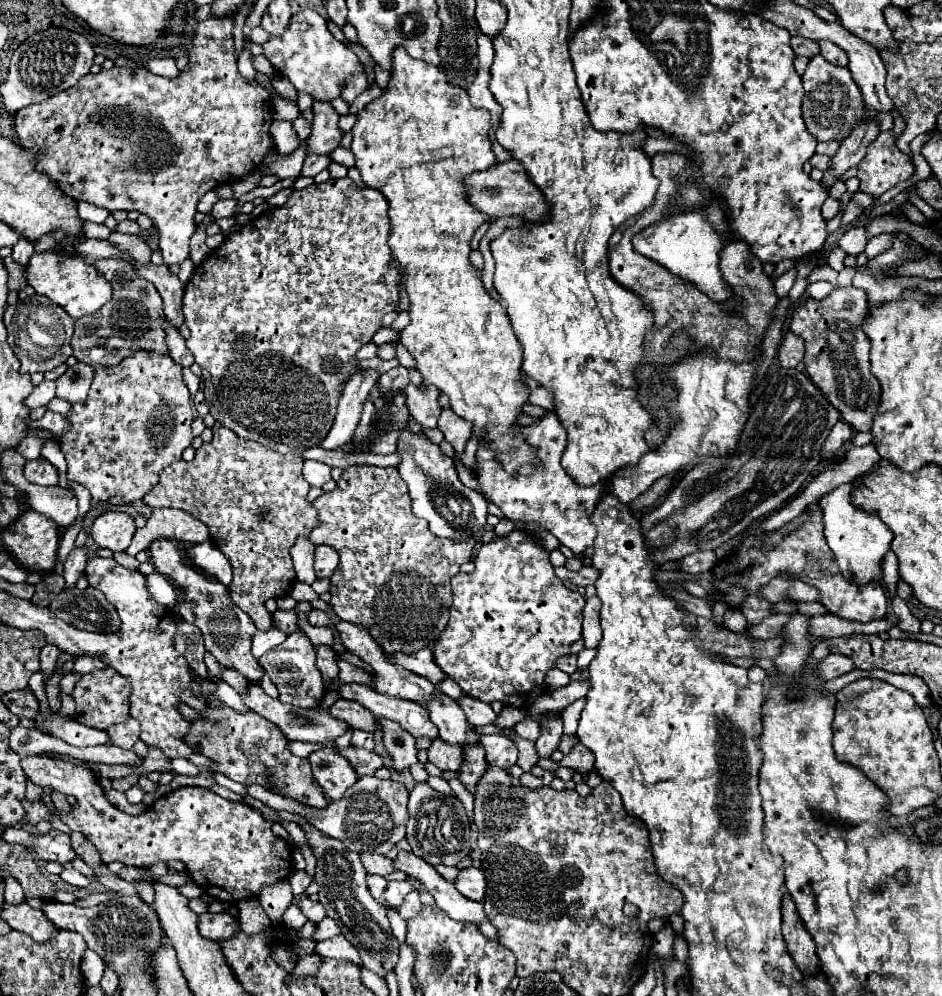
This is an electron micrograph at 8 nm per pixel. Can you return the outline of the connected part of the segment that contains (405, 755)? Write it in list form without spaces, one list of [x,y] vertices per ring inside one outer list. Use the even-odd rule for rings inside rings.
[[[379,719],[381,735],[387,753],[393,759],[393,767],[401,772],[405,767],[411,767],[417,763],[417,747],[415,737],[411,737],[409,731],[405,731],[399,723],[391,719]]]

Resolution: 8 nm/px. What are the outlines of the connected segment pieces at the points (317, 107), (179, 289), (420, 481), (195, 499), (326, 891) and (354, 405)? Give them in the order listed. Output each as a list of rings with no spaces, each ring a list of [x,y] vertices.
[[[313,103],[313,125],[311,135],[307,137],[307,155],[331,155],[343,137],[343,131],[339,127],[339,115],[331,107],[331,103]]]
[[[133,263],[135,271],[139,277],[147,279],[157,287],[157,291],[163,297],[163,311],[165,317],[171,319],[171,323],[179,329],[183,323],[183,311],[181,311],[181,301],[183,301],[183,285],[179,283],[177,275],[169,271],[167,265],[153,265],[149,263]]]
[[[405,427],[399,435],[397,457],[397,471],[409,487],[413,511],[429,523],[429,529],[437,537],[449,537],[459,541],[465,539],[465,535],[479,535],[487,519],[487,503],[481,493],[465,487],[459,481],[451,457],[443,455],[443,451],[435,443],[431,443],[423,433],[413,433],[409,427]]]
[[[219,427],[213,431],[213,441],[195,451],[191,463],[181,459],[165,467],[159,483],[143,497],[153,509],[185,509],[209,527],[211,541],[227,555],[233,567],[231,597],[255,621],[257,629],[269,629],[271,625],[265,601],[287,595],[297,579],[291,547],[299,537],[309,539],[315,527],[317,511],[307,501],[311,485],[303,479],[301,467],[301,455],[281,455]]]
[[[295,813],[295,815],[299,817],[297,823],[303,829],[303,833],[307,835],[307,841],[317,859],[315,883],[319,885],[319,893],[317,893],[319,903],[325,907],[327,917],[333,917],[339,923],[341,933],[347,937],[347,941],[351,945],[355,945],[355,949],[361,955],[363,967],[377,973],[379,977],[387,977],[387,973],[391,973],[397,965],[399,941],[391,933],[389,919],[385,917],[385,907],[373,899],[373,895],[367,887],[367,881],[365,881],[367,871],[361,863],[361,857],[345,857],[345,853],[347,853],[345,843],[341,843],[339,839],[327,837],[325,833],[315,829],[307,821],[307,817],[303,817],[301,813]]]
[[[361,369],[357,375],[353,375],[345,389],[343,395],[339,399],[339,407],[337,407],[337,417],[335,417],[331,431],[327,433],[327,437],[321,441],[319,447],[333,451],[337,447],[343,447],[347,443],[351,443],[353,439],[353,431],[357,427],[357,421],[361,417],[363,411],[363,403],[369,395],[369,391],[373,389],[373,385],[377,383],[379,373],[373,369]]]

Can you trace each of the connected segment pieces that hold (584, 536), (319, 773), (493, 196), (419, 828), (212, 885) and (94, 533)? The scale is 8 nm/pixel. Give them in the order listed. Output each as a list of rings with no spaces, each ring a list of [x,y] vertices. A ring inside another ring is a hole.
[[[551,411],[537,423],[523,427],[523,435],[529,443],[533,443],[539,449],[539,459],[543,461],[543,469],[523,467],[519,469],[519,477],[511,477],[499,463],[495,463],[493,455],[479,447],[477,449],[477,471],[475,477],[483,489],[485,499],[491,499],[505,517],[513,521],[539,521],[543,523],[549,533],[553,533],[561,545],[569,547],[575,555],[581,555],[587,547],[593,545],[595,539],[595,527],[591,527],[591,521],[587,515],[591,515],[591,507],[595,507],[595,499],[599,497],[599,491],[595,487],[575,487],[571,479],[567,479],[567,473],[561,467],[559,455],[563,451],[563,443],[567,443],[567,435],[563,435],[563,427],[559,427],[559,419],[551,415]]]
[[[323,747],[309,755],[313,777],[323,787],[329,799],[341,799],[343,793],[359,779],[351,763],[335,751],[335,747]]]
[[[511,159],[507,163],[497,163],[495,167],[491,167],[487,171],[479,171],[479,173],[471,175],[471,179],[467,179],[467,189],[469,189],[467,193],[471,195],[471,203],[479,205],[479,211],[491,215],[493,219],[519,215],[527,221],[541,223],[543,219],[547,221],[551,217],[551,205],[545,199],[543,191],[529,179],[525,167],[521,163],[517,163],[515,159]]]
[[[417,783],[409,793],[409,821],[405,839],[413,847],[413,853],[429,865],[457,867],[459,861],[471,853],[471,823],[463,803],[451,795],[431,789],[427,783]]]
[[[27,755],[21,759],[21,767],[27,775],[29,781],[41,787],[55,789],[63,795],[73,795],[77,799],[77,805],[73,807],[71,815],[61,815],[61,819],[71,827],[71,831],[81,831],[91,839],[91,843],[97,847],[101,859],[105,863],[111,861],[121,861],[125,865],[137,865],[137,867],[149,867],[157,861],[183,861],[189,875],[193,881],[211,897],[225,901],[225,903],[235,903],[247,897],[255,897],[261,889],[261,885],[269,885],[275,881],[281,881],[293,871],[293,861],[291,861],[291,849],[287,841],[279,839],[271,831],[271,821],[267,821],[259,809],[249,807],[247,803],[241,801],[229,801],[213,793],[211,789],[203,787],[179,787],[171,791],[165,797],[159,797],[147,811],[141,815],[133,817],[117,807],[113,807],[105,793],[103,787],[97,783],[97,775],[91,767],[87,767],[85,761],[71,763],[57,759],[55,755]]]
[[[123,511],[101,513],[91,525],[91,537],[95,539],[95,543],[111,551],[125,551],[135,531],[135,519]]]

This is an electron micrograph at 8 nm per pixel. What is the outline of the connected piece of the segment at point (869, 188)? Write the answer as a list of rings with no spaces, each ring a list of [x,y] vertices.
[[[879,133],[875,141],[867,145],[867,155],[859,163],[861,191],[881,197],[891,187],[909,181],[915,175],[913,159],[899,151],[895,133]]]

